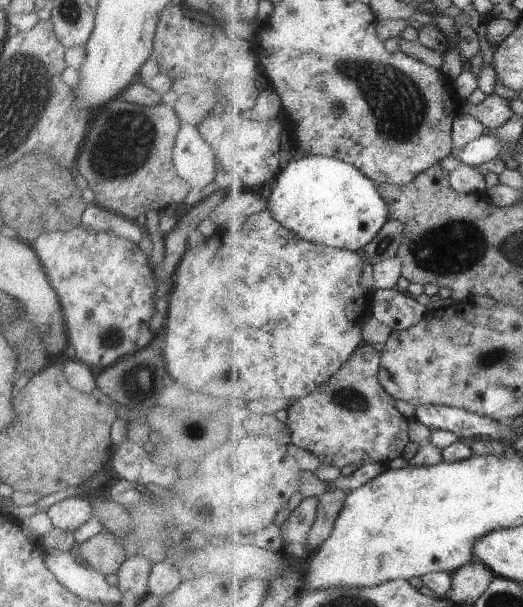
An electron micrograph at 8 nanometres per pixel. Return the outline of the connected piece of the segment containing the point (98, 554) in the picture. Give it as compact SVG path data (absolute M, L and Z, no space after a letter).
M104 530L84 542L77 543L75 548L81 561L103 576L117 573L127 559L115 536Z

